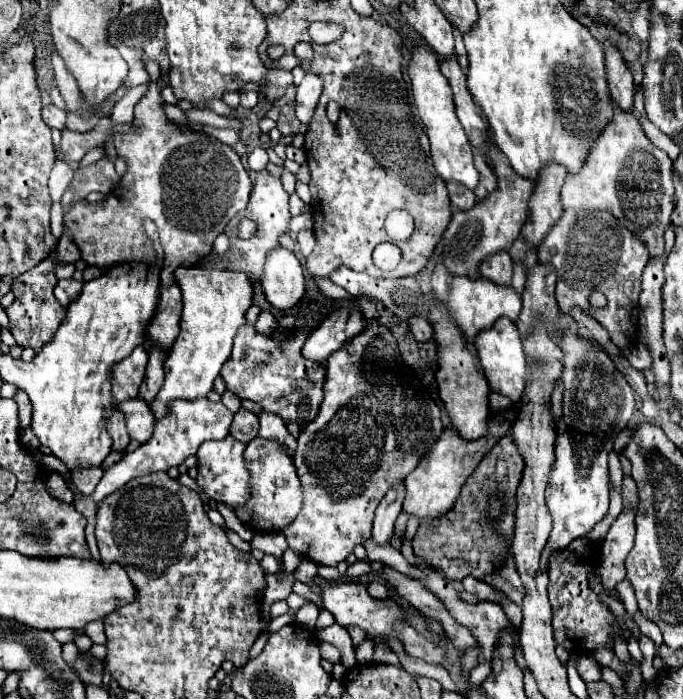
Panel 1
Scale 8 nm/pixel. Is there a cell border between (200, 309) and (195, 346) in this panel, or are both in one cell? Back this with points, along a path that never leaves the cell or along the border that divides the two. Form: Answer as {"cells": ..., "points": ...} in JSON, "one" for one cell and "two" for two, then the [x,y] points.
{"cells":"one","points":[[202,328]]}

